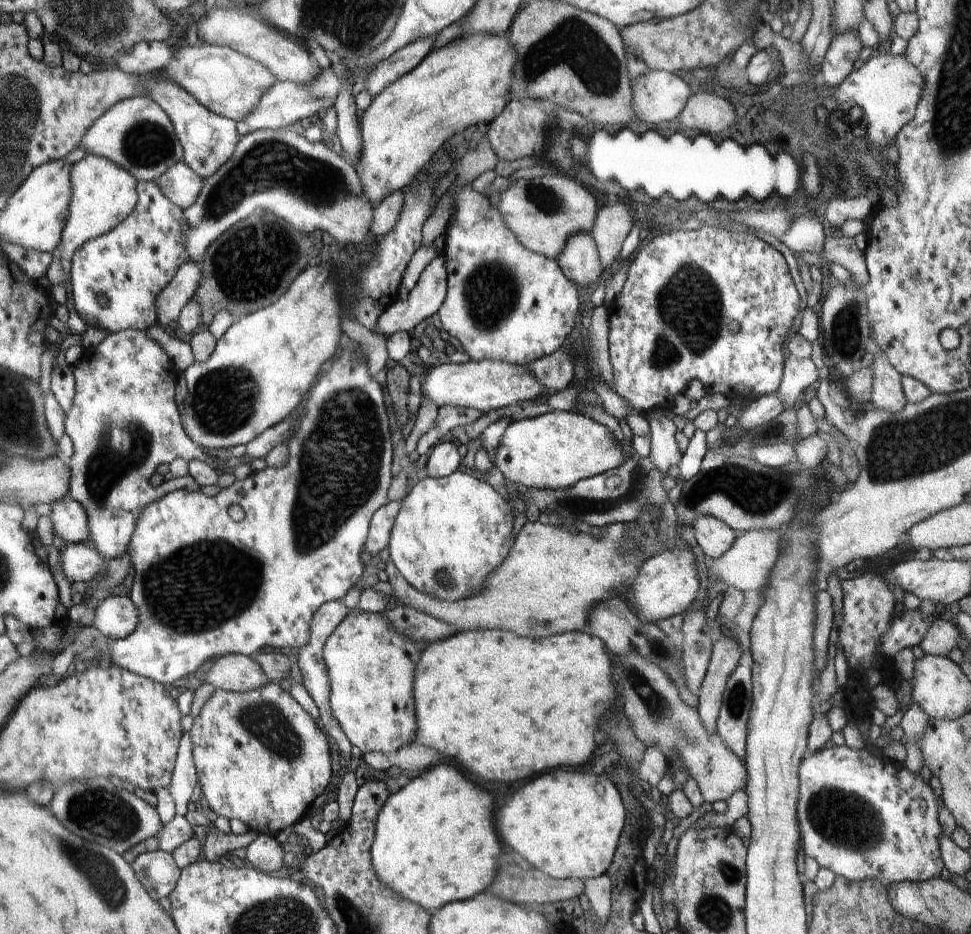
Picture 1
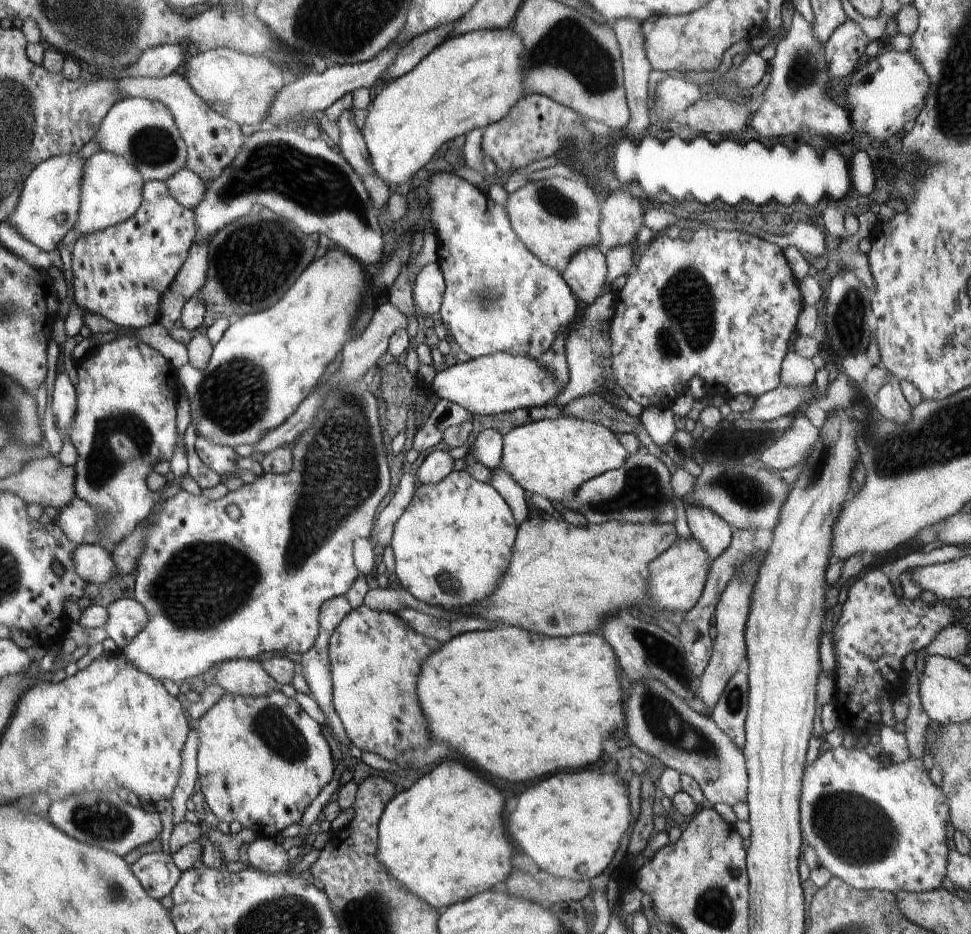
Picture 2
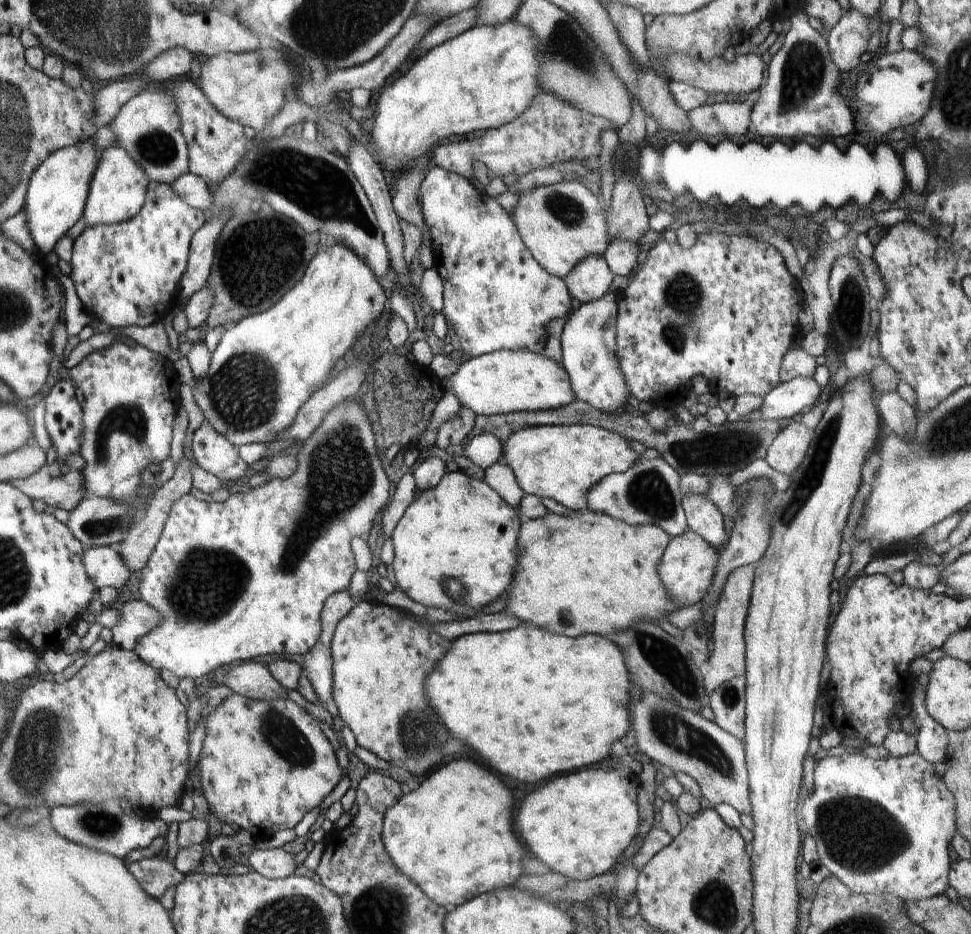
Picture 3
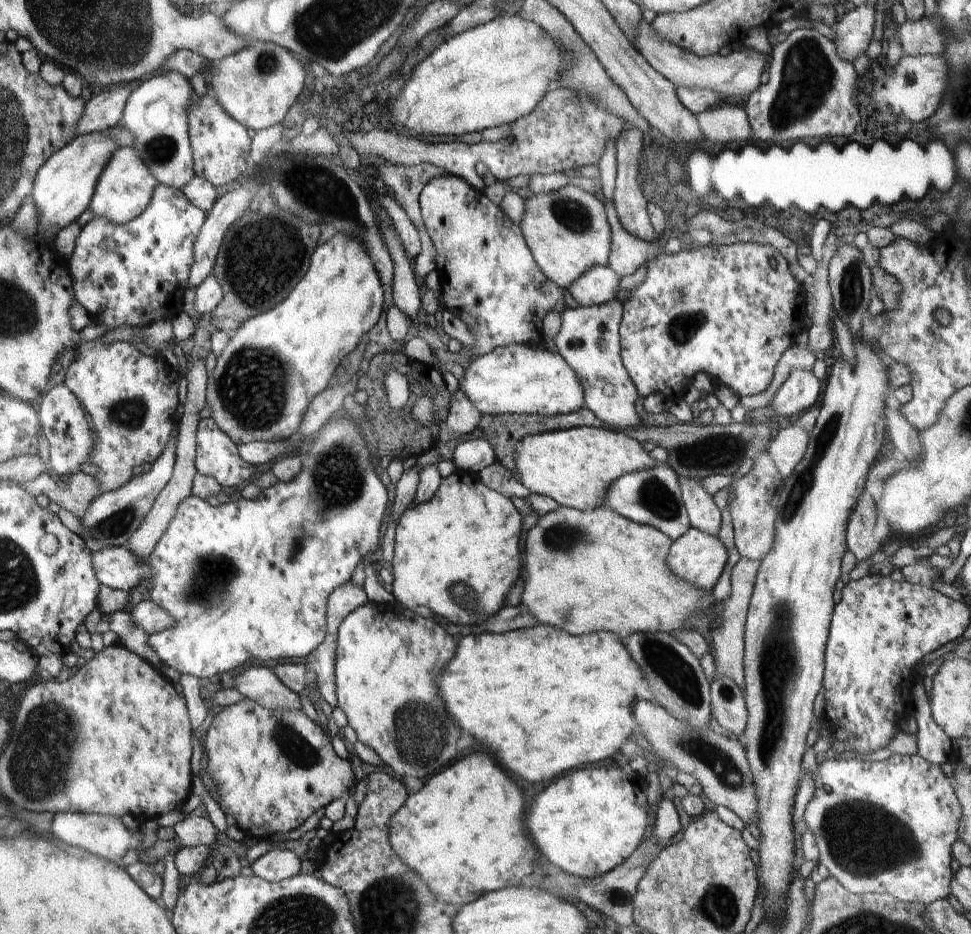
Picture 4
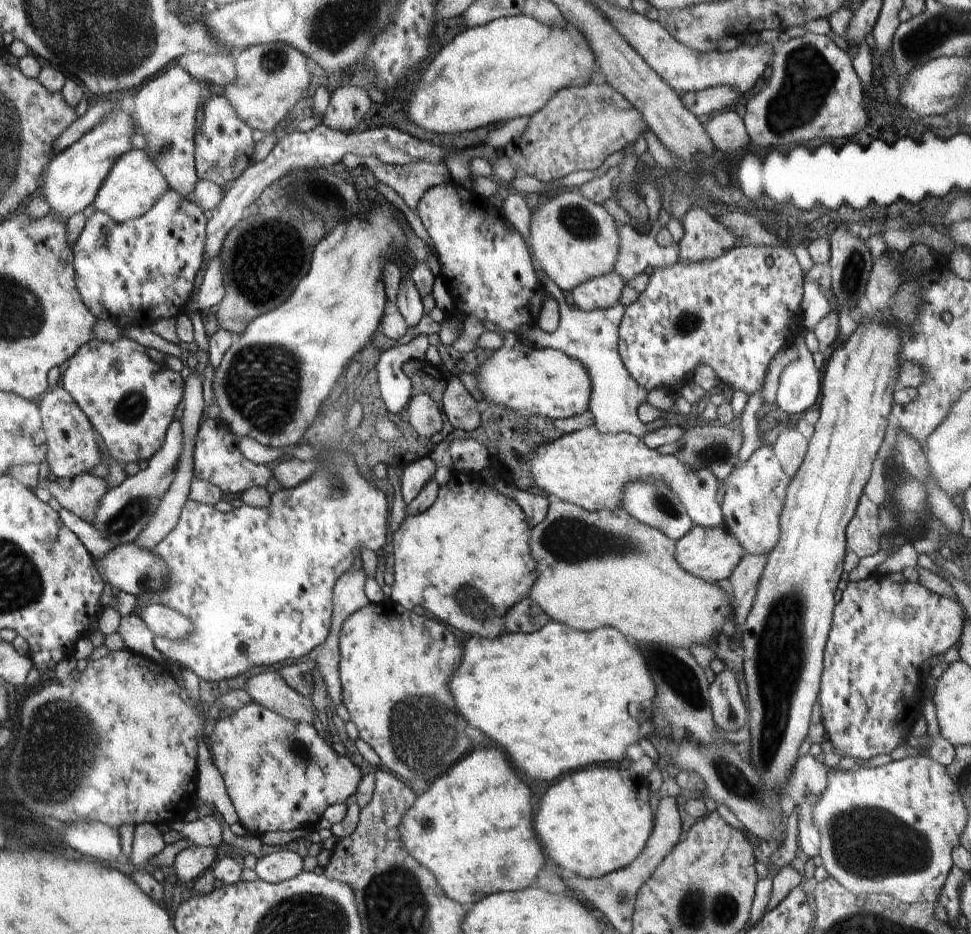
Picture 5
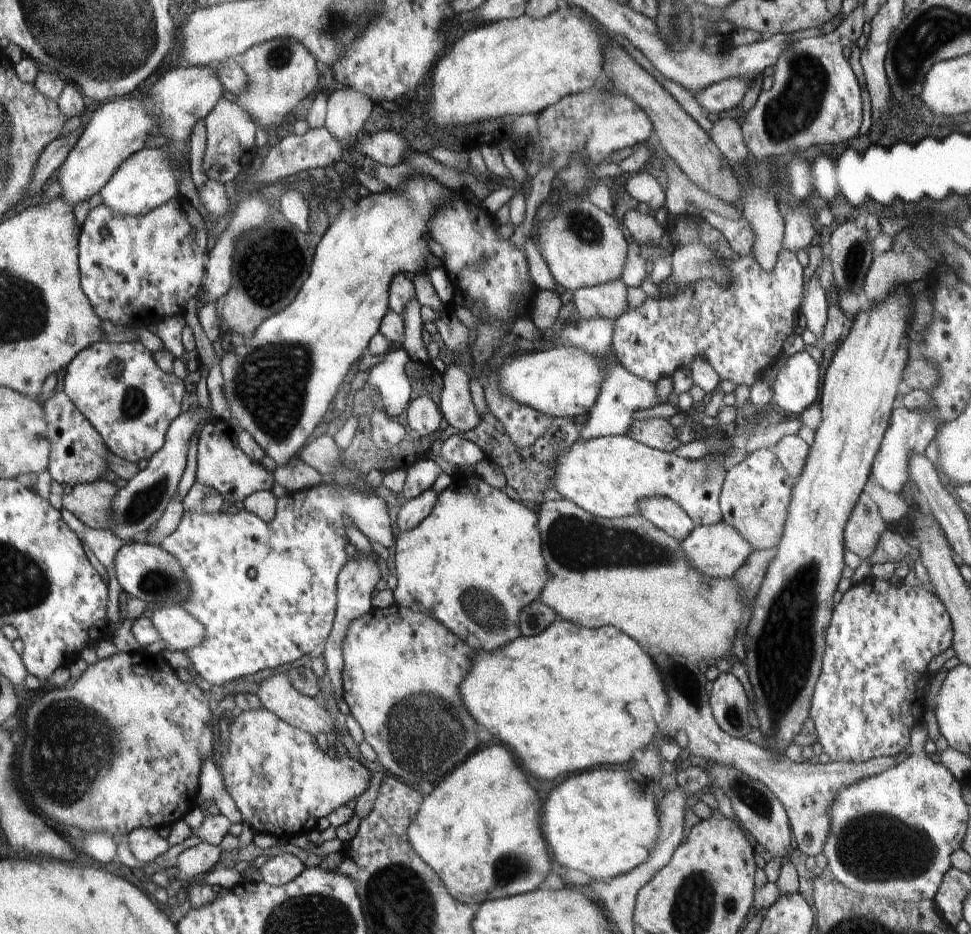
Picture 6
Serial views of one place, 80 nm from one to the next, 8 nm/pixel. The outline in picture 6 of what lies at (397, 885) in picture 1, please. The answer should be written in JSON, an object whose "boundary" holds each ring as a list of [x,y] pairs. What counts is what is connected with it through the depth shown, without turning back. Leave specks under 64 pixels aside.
{"boundary":[[[488,746],[488,748],[482,748],[482,750],[474,752],[462,766],[456,766],[453,772],[450,772],[444,780],[434,787],[433,792],[424,797],[416,818],[406,828],[406,836],[408,836],[408,842],[410,842],[412,850],[418,854],[418,857],[425,864],[430,866],[433,872],[436,872],[436,875],[442,880],[442,884],[448,890],[448,894],[454,900],[458,900],[462,904],[478,907],[482,902],[487,902],[488,900],[517,896],[518,894],[537,890],[540,884],[544,882],[546,875],[551,872],[552,862],[550,860],[552,856],[548,850],[548,844],[546,844],[546,840],[542,836],[542,830],[540,830],[540,814],[542,812],[538,812],[538,810],[540,810],[540,800],[538,800],[536,792],[532,790],[532,786],[528,784],[526,774],[522,772],[518,760],[504,746]]]}

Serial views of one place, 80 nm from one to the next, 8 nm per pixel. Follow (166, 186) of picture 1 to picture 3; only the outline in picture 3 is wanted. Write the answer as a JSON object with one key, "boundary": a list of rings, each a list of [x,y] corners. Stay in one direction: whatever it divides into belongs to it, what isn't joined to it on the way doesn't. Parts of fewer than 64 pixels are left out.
{"boundary":[[[190,172],[178,177],[171,185],[172,190],[192,208],[207,211],[213,201],[213,193],[202,177]]]}

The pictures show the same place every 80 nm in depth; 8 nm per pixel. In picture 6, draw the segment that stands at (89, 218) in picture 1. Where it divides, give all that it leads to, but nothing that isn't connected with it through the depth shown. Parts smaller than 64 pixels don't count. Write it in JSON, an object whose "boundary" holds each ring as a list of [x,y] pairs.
{"boundary":[[[162,148],[143,149],[120,164],[118,171],[108,180],[108,183],[100,190],[102,204],[110,208],[112,212],[118,212],[122,216],[141,216],[152,210],[175,200],[179,197],[178,180],[174,176],[172,168],[172,156],[170,152]]]}

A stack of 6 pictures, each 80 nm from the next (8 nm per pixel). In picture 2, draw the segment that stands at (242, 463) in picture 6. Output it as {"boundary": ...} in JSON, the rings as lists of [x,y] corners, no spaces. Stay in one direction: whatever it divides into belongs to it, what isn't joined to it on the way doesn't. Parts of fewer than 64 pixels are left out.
{"boundary":[[[200,435],[193,440],[193,443],[198,458],[216,474],[222,476],[241,471],[236,466],[240,457],[232,447],[210,442]]]}

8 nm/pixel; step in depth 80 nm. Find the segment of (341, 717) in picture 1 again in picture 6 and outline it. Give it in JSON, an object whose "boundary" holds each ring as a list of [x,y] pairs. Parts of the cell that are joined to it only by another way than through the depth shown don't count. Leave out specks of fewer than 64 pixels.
{"boundary":[[[394,603],[384,610],[371,607],[370,612],[362,614],[360,618],[356,618],[354,622],[350,622],[348,630],[346,630],[346,637],[342,642],[342,656],[343,656],[343,698],[350,707],[350,715],[362,728],[364,732],[364,740],[372,747],[376,753],[377,760],[380,764],[394,776],[398,776],[400,780],[406,785],[417,786],[422,782],[428,782],[433,786],[438,785],[444,778],[456,769],[478,748],[478,738],[474,734],[474,718],[466,712],[462,698],[460,698],[460,682],[466,678],[468,670],[472,668],[472,656],[474,656],[473,649],[462,642],[456,634],[452,634],[446,626],[437,622],[433,617],[429,617],[424,613],[412,612],[411,608],[403,608],[398,603]]]}

